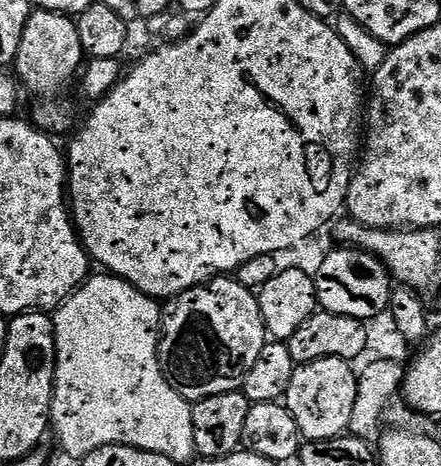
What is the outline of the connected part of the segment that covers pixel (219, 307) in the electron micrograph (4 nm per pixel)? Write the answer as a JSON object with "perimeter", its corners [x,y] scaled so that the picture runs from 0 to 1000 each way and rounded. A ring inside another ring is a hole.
{"perimeter":[[[501,588],[372,646],[356,732],[356,775],[365,781],[374,818],[413,854],[444,863],[488,845],[540,839],[549,830],[556,796],[578,777],[587,751],[603,734],[601,693],[580,633],[551,616],[537,599]]]}

